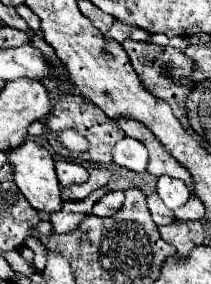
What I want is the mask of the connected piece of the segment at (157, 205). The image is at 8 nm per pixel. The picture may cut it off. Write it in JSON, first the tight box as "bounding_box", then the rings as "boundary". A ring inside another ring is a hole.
{"bounding_box":[147,193,175,225],"boundary":[[[153,193],[153,195],[147,197],[147,205],[149,205],[151,217],[153,217],[153,221],[155,221],[157,225],[167,225],[167,223],[173,223],[173,221],[175,221],[173,211],[169,211],[169,209],[163,205],[163,201],[161,201],[161,197],[159,197],[157,193]]]}

